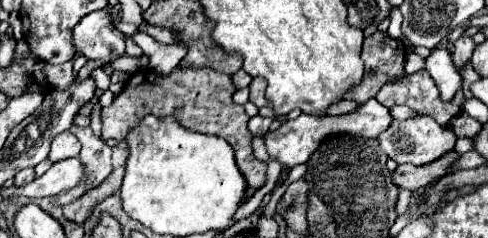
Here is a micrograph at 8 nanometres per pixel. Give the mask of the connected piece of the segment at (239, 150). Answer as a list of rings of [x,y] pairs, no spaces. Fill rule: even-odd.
[[[177,66],[177,68],[173,68],[173,72],[169,76],[157,76],[151,70],[139,70],[127,80],[123,92],[113,100],[113,104],[103,108],[103,112],[101,112],[103,138],[105,140],[109,140],[109,138],[125,140],[127,130],[131,130],[131,126],[135,126],[135,122],[139,122],[139,118],[143,118],[147,114],[155,114],[161,118],[167,114],[175,114],[175,118],[179,118],[179,122],[183,122],[183,126],[191,126],[193,130],[203,130],[207,134],[219,134],[233,146],[235,162],[237,162],[243,178],[247,180],[245,200],[249,200],[267,182],[267,164],[259,162],[253,156],[253,148],[251,148],[253,134],[247,130],[249,116],[245,114],[243,106],[237,106],[233,102],[231,96],[235,90],[237,88],[233,86],[229,74],[209,70],[209,68]]]

